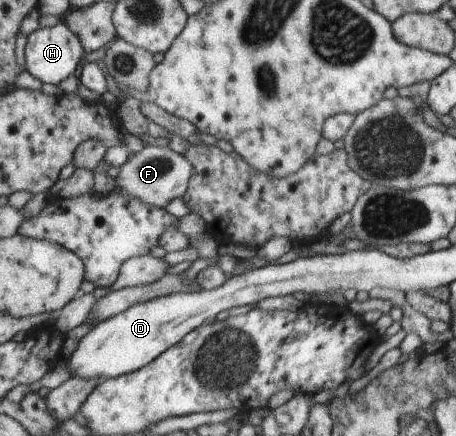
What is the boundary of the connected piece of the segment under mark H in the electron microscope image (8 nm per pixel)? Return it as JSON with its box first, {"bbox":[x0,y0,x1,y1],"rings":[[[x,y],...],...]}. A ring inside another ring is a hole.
{"bbox":[26,20,84,86],"rings":[[[61,20],[53,27],[38,28],[28,37],[26,47],[26,62],[28,71],[34,77],[44,83],[53,83],[59,86],[71,75],[76,74],[82,57],[84,57],[84,45],[80,41],[80,36],[66,23]]]}

